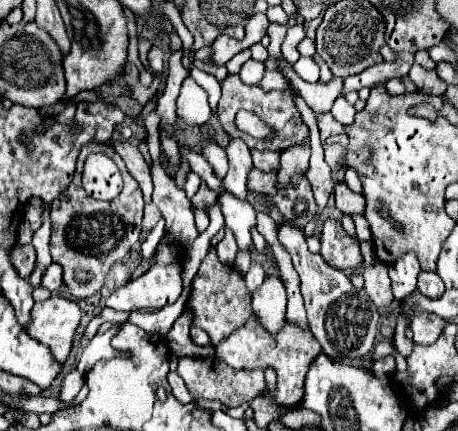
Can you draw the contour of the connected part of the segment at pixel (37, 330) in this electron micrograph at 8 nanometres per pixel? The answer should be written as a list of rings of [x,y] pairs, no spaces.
[[[52,296],[44,302],[34,304],[30,312],[30,322],[26,324],[26,332],[34,340],[46,344],[58,362],[66,362],[78,322],[78,304],[62,296]]]

